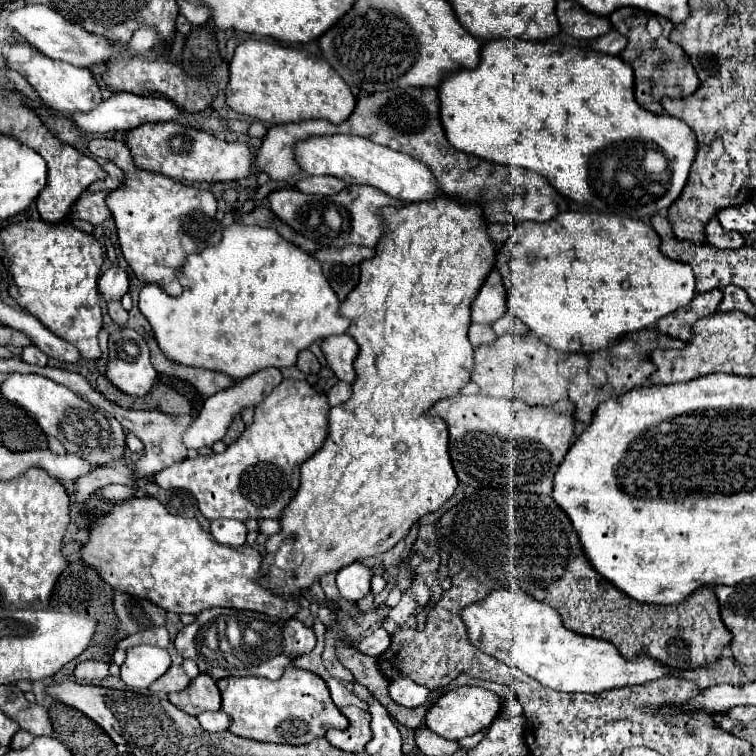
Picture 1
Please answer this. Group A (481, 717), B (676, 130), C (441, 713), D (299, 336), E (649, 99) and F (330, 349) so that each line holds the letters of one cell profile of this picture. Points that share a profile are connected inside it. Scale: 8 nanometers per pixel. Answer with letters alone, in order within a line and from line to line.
A C
B
D
E
F

